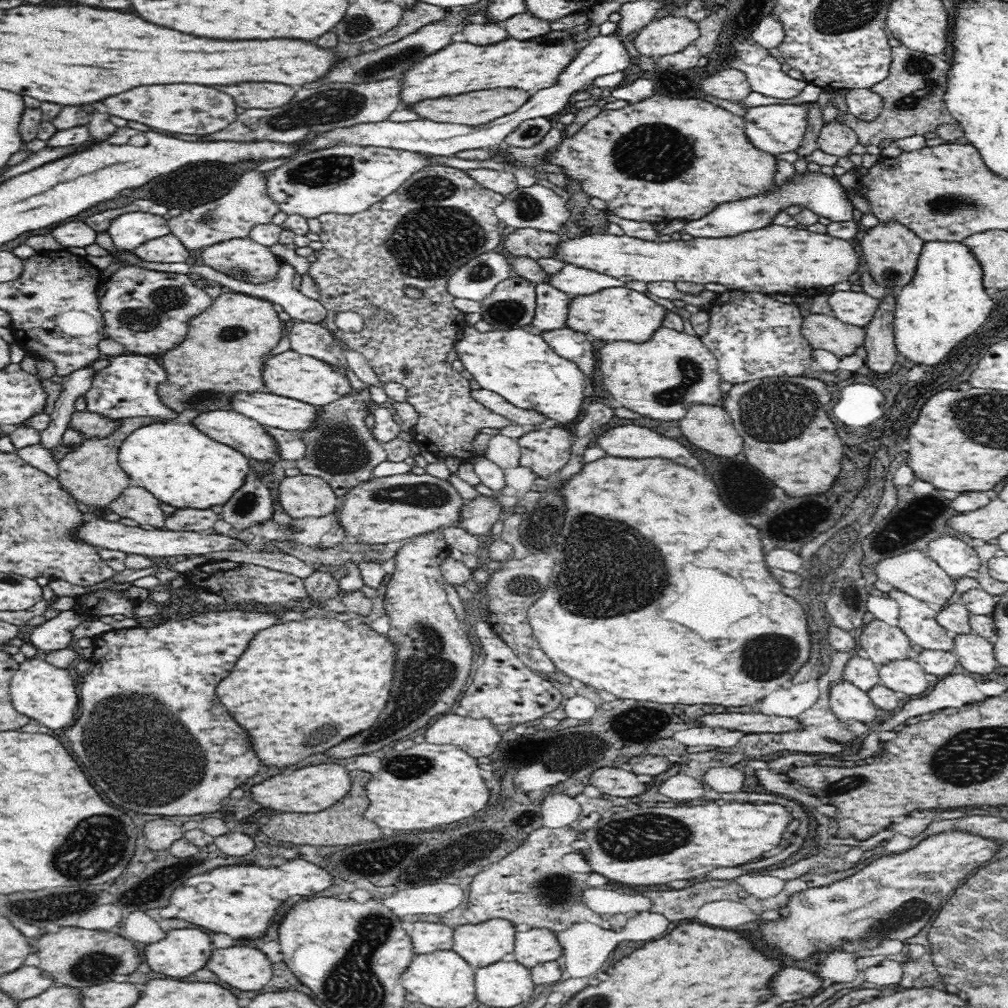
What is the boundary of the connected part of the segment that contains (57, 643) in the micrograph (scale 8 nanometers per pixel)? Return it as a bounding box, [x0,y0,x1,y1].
[27,609,82,655]

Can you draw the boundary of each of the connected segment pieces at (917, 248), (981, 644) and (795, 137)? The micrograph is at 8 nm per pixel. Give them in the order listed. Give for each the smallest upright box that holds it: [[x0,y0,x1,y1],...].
[[860,219,923,289],[953,632,1000,674],[743,104,811,157]]

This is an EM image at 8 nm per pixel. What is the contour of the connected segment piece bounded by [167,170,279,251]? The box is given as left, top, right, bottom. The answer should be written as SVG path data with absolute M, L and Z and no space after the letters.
M246 172L222 198L182 211L167 220L170 233L177 236L188 251L204 251L232 238L248 238L253 226L272 223L272 217L279 212L277 203L268 193L268 176L268 172Z

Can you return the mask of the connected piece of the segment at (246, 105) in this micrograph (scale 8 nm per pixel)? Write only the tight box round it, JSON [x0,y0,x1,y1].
[213,82,295,109]

